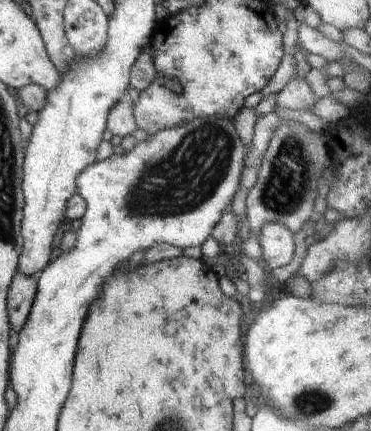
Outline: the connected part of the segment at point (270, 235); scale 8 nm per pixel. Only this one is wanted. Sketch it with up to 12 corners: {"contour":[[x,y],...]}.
{"contour":[[269,222],[258,240],[268,272],[291,263],[289,228]]}

